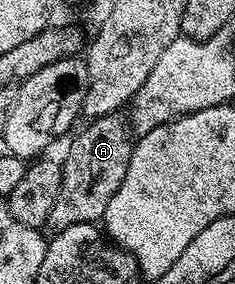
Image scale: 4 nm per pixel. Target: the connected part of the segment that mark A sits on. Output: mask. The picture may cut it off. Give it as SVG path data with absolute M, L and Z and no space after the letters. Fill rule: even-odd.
M119 114L104 115L87 125L89 127L69 145L68 156L62 159L62 189L58 189L58 201L54 201L47 222L53 232L70 225L103 220L106 205L110 205L110 197L118 193L118 185L122 185L122 177L126 177L130 165L134 135Z

